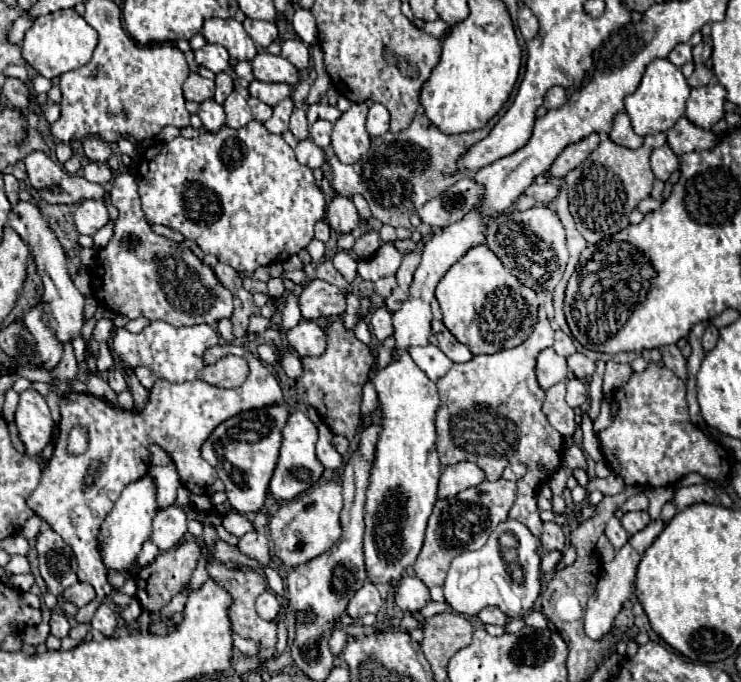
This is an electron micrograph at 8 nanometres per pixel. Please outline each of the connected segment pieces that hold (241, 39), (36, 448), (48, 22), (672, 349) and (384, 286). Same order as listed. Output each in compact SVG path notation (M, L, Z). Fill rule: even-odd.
M208 19L204 23L202 35L208 43L226 47L230 57L238 61L252 61L258 55L254 41L236 19Z
M26 389L20 395L20 403L16 409L16 427L28 457L38 457L50 443L54 421L50 417L46 399L38 391Z
M74 9L56 11L56 13L34 19L32 27L24 35L22 57L42 77L54 79L54 77L58 77L58 75L62 75L66 71L74 71L78 67L86 65L90 61L90 57L92 57L96 41L98 41L98 33Z
M666 345L666 347L660 347L660 353L662 353L664 365L672 369L680 379L686 379L686 359L682 357L680 349L676 345Z
M382 277L382 279L378 279L378 281L374 283L374 291L376 291L382 299L386 299L386 297L392 293L394 287L396 287L396 277Z

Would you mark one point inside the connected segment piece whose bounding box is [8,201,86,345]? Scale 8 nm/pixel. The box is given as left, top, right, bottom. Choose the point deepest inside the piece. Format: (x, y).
(62, 304)

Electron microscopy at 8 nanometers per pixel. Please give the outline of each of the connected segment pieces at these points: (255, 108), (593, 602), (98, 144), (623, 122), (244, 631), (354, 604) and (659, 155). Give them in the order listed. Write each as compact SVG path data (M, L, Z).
M250 97L250 99L248 99L248 105L250 105L252 115L254 115L254 119L256 119L256 121L264 123L264 121L268 121L268 119L270 119L270 115L272 115L272 107L270 107L270 105L266 105L266 103L262 103L262 101L254 99L254 97Z
M652 521L644 531L632 535L632 539L616 553L616 557L604 565L604 573L596 585L594 595L588 599L586 605L586 615L584 615L584 631L590 639L602 639L614 625L614 619L618 615L618 611L622 609L622 603L628 601L628 597L632 595L632 585L634 585L634 577L636 577L636 567L644 555L644 551L652 545L652 541L658 537L658 533L664 529L664 523L660 521Z
M96 137L84 139L84 153L92 161L108 161L112 157L110 145L104 143L104 141L100 141L100 139L96 139Z
M620 111L620 113L614 117L614 121L612 121L612 131L608 133L608 137L610 137L614 143L624 145L624 147L630 147L630 149L638 149L638 147L644 143L644 139L634 133L634 129L632 129L632 125L630 125L630 117L628 117L624 111Z
M208 561L208 575L214 577L218 583L222 583L234 597L234 603L232 603L232 609L230 609L230 619L232 619L232 627L234 627L234 633L238 633L240 637L244 639L252 639L260 645L260 659L266 661L266 659L272 659L274 653L276 653L276 623L268 623L264 619L258 617L256 609L254 609L254 601L256 597L266 591L266 583L262 579L262 575L258 575L256 571L252 569L226 569L222 563L216 563L216 561Z
M366 581L362 585L362 589L348 603L348 615L352 619L364 617L368 613L378 613L380 609L382 609L382 597L380 597L376 585L370 581Z
M664 145L660 149L654 149L652 153L652 171L656 175L656 179L660 181L668 181L670 173L674 173L678 169L678 155L674 155L674 151Z

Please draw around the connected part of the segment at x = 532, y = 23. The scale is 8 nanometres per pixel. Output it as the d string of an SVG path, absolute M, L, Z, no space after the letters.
M522 7L518 13L518 27L524 35L526 41L534 39L538 35L538 19L534 17L534 13L528 7Z

